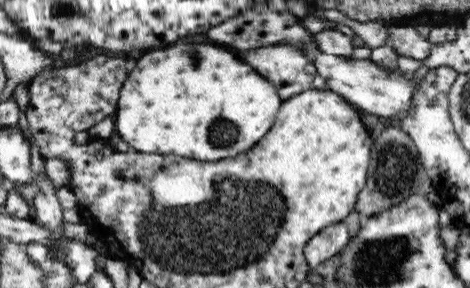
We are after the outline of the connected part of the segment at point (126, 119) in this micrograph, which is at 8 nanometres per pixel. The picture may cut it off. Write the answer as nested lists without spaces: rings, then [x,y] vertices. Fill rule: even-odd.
[[[173,44],[173,48],[144,52],[129,74],[119,98],[115,128],[129,143],[129,151],[179,154],[201,162],[236,158],[268,134],[284,101],[275,85],[233,54],[205,44]]]

